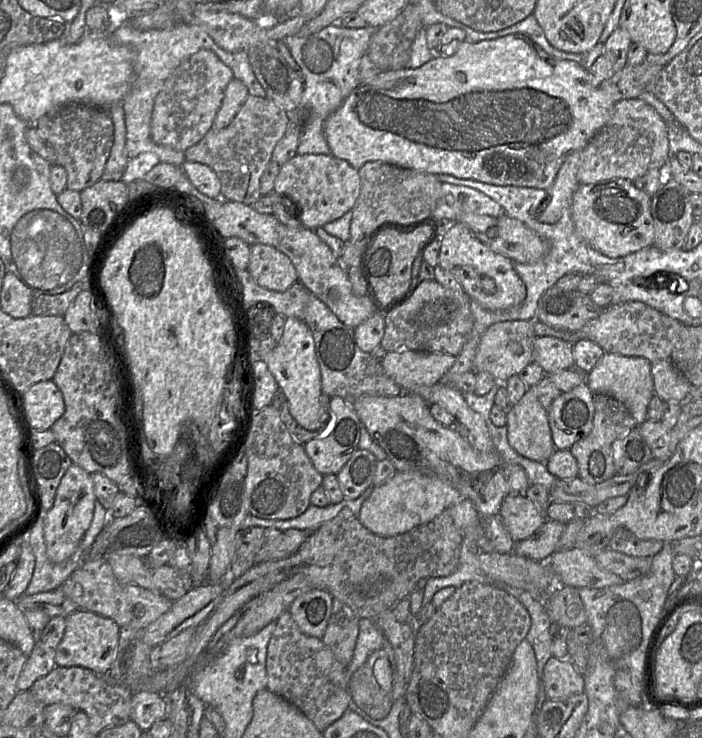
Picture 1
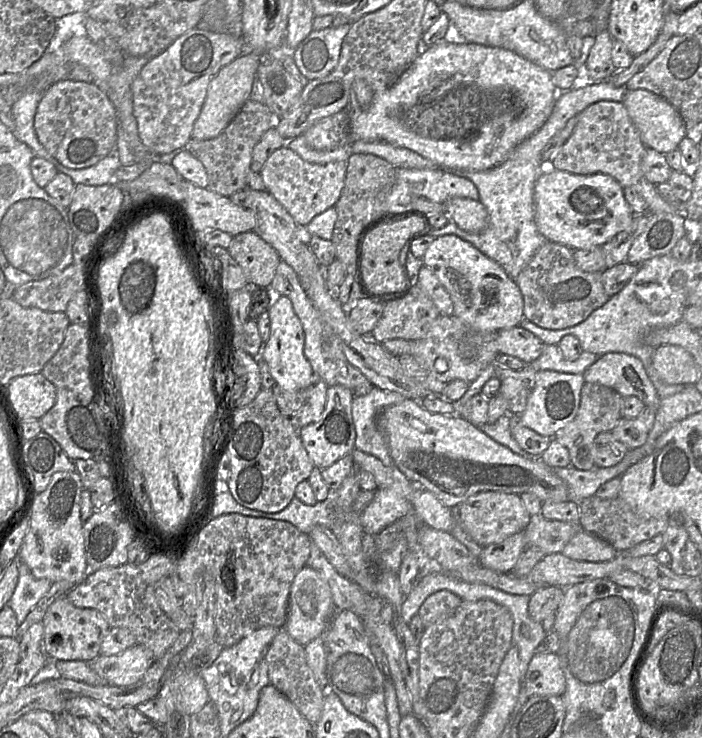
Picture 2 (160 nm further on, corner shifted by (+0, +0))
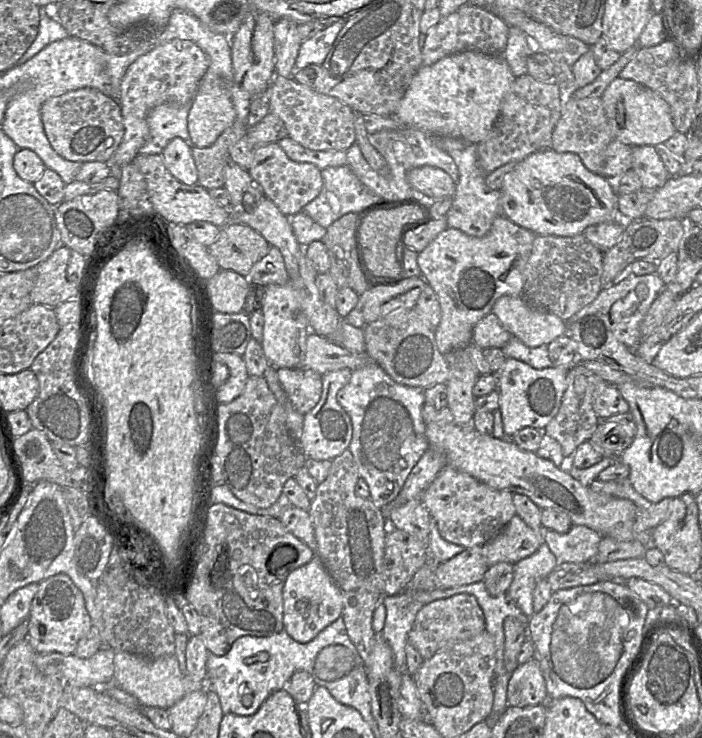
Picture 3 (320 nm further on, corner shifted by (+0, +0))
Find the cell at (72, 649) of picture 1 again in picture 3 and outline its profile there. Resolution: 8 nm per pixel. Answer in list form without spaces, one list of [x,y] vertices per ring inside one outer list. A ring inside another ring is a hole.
[[[59,573],[39,582],[29,612],[27,639],[36,653],[74,653],[79,640],[92,628],[82,592],[69,576]]]

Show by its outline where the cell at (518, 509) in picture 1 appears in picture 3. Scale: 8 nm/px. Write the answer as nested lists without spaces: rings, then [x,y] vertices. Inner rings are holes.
[[[448,464],[438,472],[420,501],[429,511],[442,538],[466,549],[487,544],[517,515],[513,493],[495,490]]]

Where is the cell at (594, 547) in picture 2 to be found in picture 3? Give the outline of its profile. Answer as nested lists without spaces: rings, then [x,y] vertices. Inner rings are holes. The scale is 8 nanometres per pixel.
[[[573,525],[567,533],[560,534],[542,527],[543,540],[559,563],[594,562],[603,536],[586,526]]]

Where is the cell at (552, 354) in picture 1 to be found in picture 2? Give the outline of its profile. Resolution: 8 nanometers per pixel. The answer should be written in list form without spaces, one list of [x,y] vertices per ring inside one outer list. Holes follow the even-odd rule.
[[[521,326],[503,329],[497,333],[499,354],[509,355],[531,364],[542,353],[544,343]]]

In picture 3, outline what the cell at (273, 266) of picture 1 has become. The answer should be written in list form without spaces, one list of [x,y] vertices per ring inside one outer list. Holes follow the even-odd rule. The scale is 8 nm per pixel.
[[[231,221],[220,228],[218,240],[208,249],[220,269],[247,276],[253,265],[269,253],[270,247],[255,229],[239,221]]]

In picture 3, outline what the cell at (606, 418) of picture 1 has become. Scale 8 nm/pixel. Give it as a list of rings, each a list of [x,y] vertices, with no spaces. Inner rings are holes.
[[[582,364],[572,366],[566,375],[566,389],[556,416],[543,429],[544,435],[554,438],[562,448],[565,458],[570,458],[578,446],[587,442],[595,432],[601,419],[596,415],[593,402],[595,396],[608,383]]]

